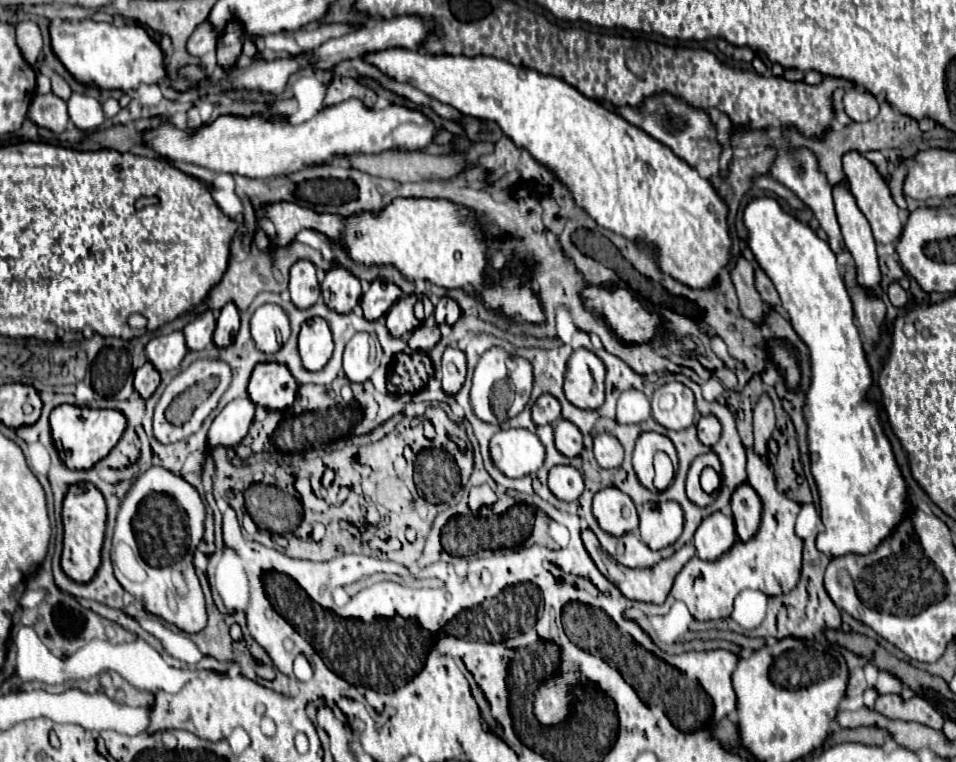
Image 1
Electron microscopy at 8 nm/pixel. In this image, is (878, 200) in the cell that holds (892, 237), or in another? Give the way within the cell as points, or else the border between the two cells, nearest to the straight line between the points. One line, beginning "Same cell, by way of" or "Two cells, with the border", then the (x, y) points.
Same cell, by way of (885, 218)

